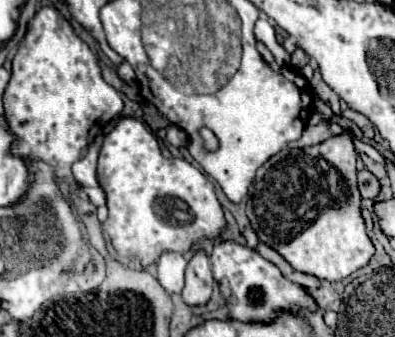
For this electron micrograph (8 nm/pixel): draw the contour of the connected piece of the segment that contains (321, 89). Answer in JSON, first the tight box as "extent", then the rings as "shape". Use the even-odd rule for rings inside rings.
{"extent":[309,71,341,115],"shape":[[[315,71],[315,75],[313,75],[313,79],[309,81],[309,85],[311,85],[313,93],[317,93],[317,95],[333,109],[333,113],[339,115],[339,111],[341,111],[341,107],[339,107],[339,95],[321,79],[319,71]]]}

